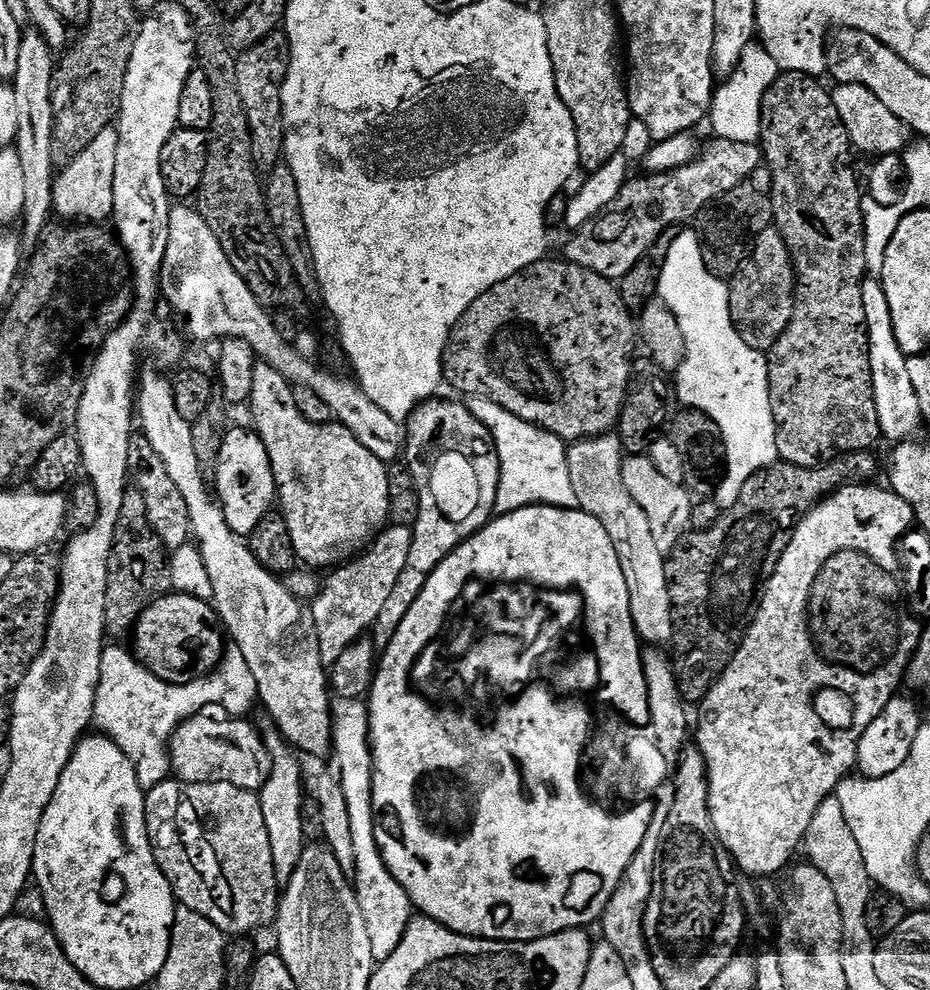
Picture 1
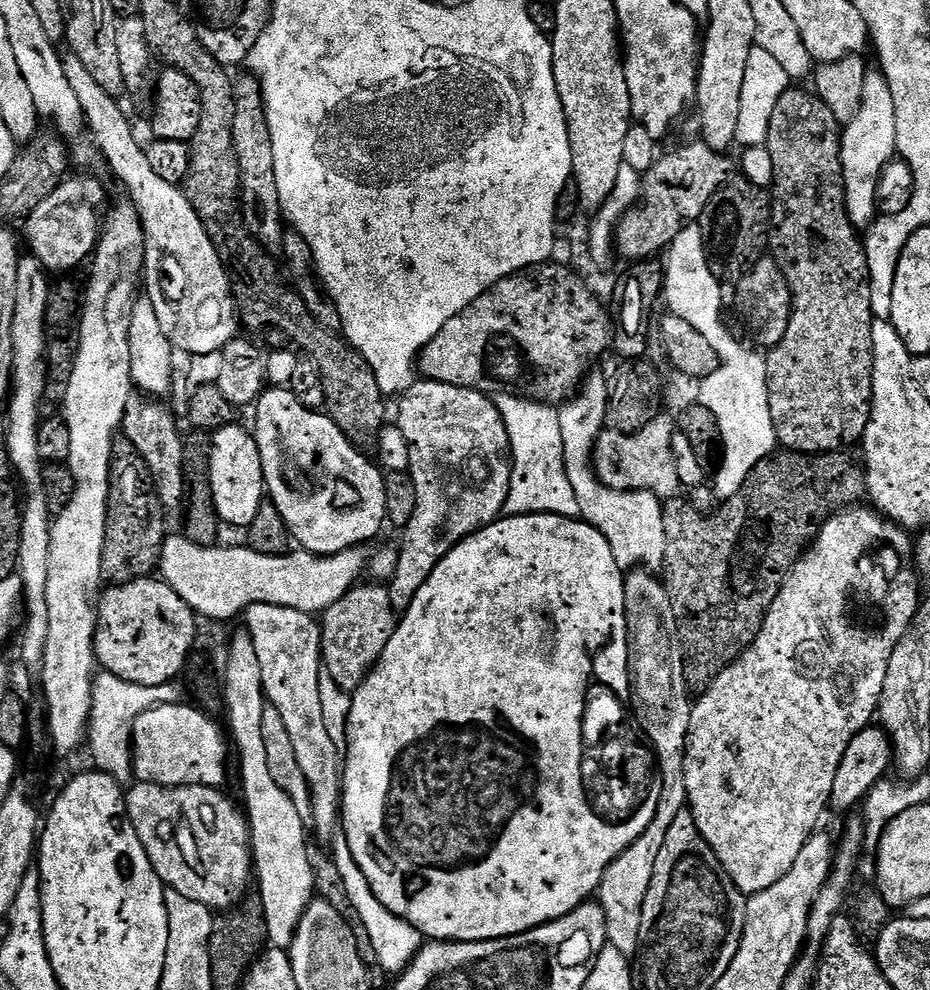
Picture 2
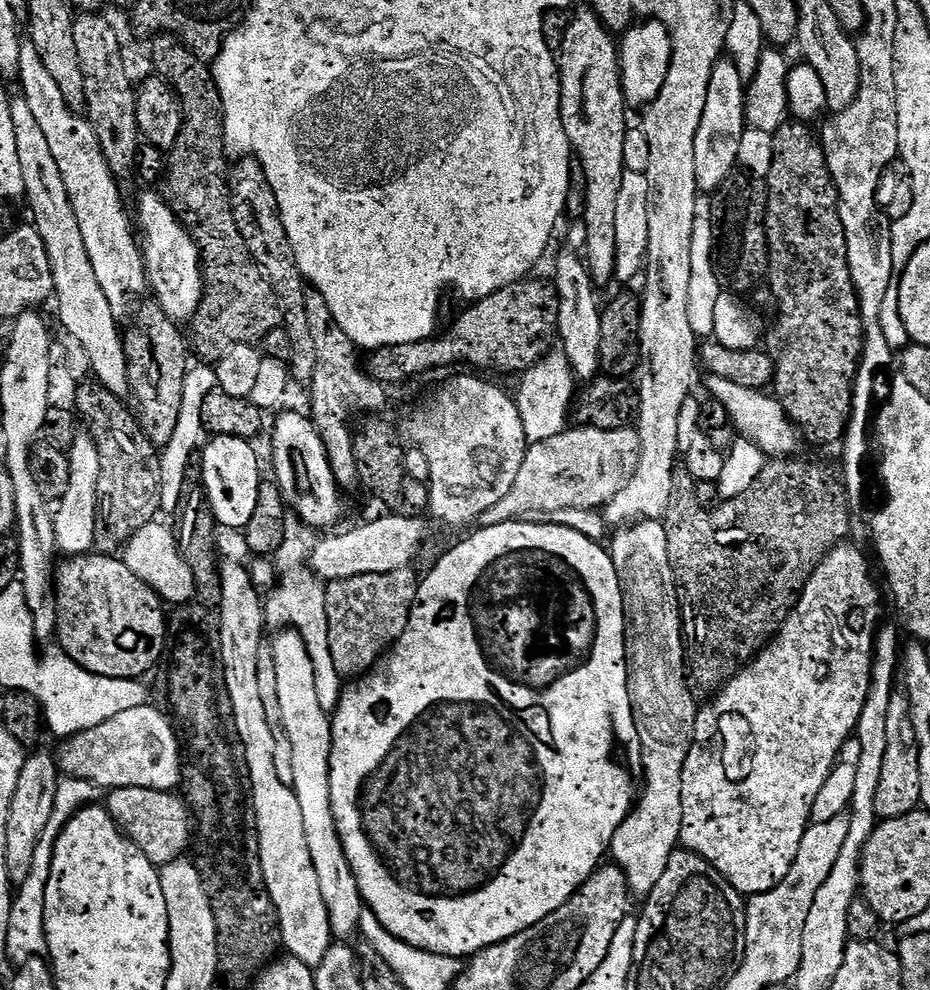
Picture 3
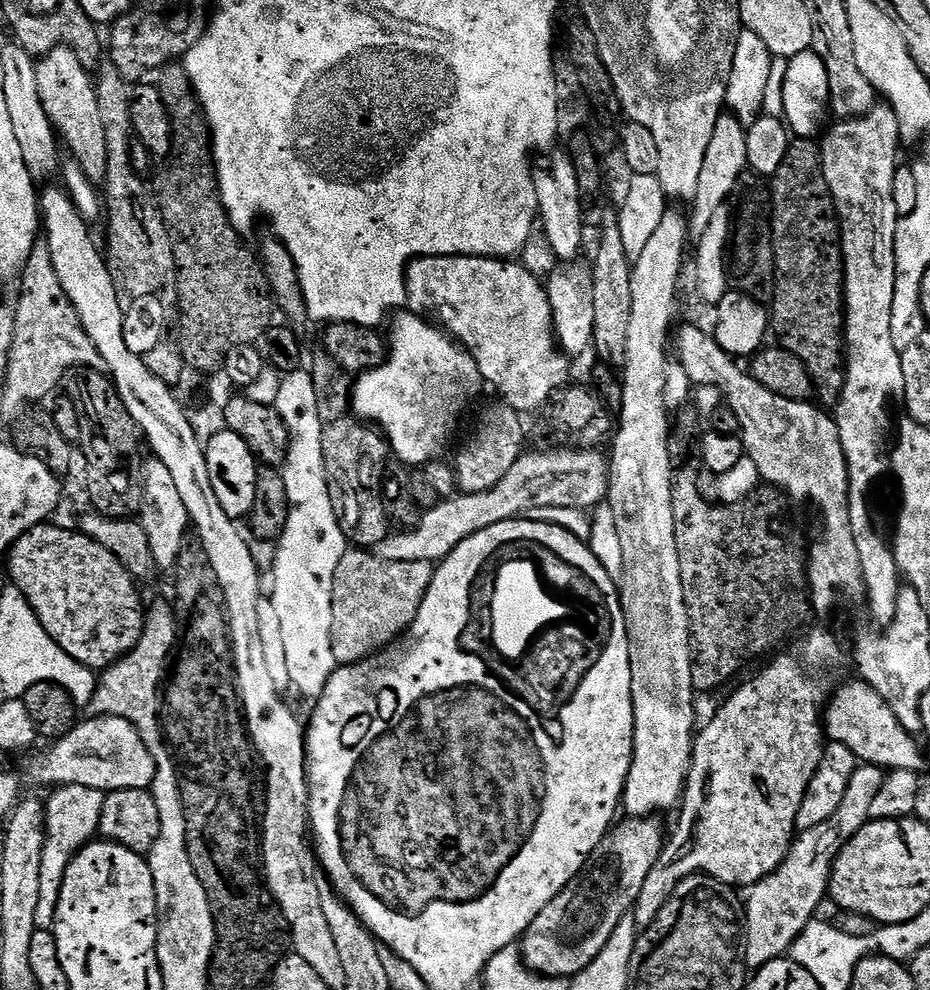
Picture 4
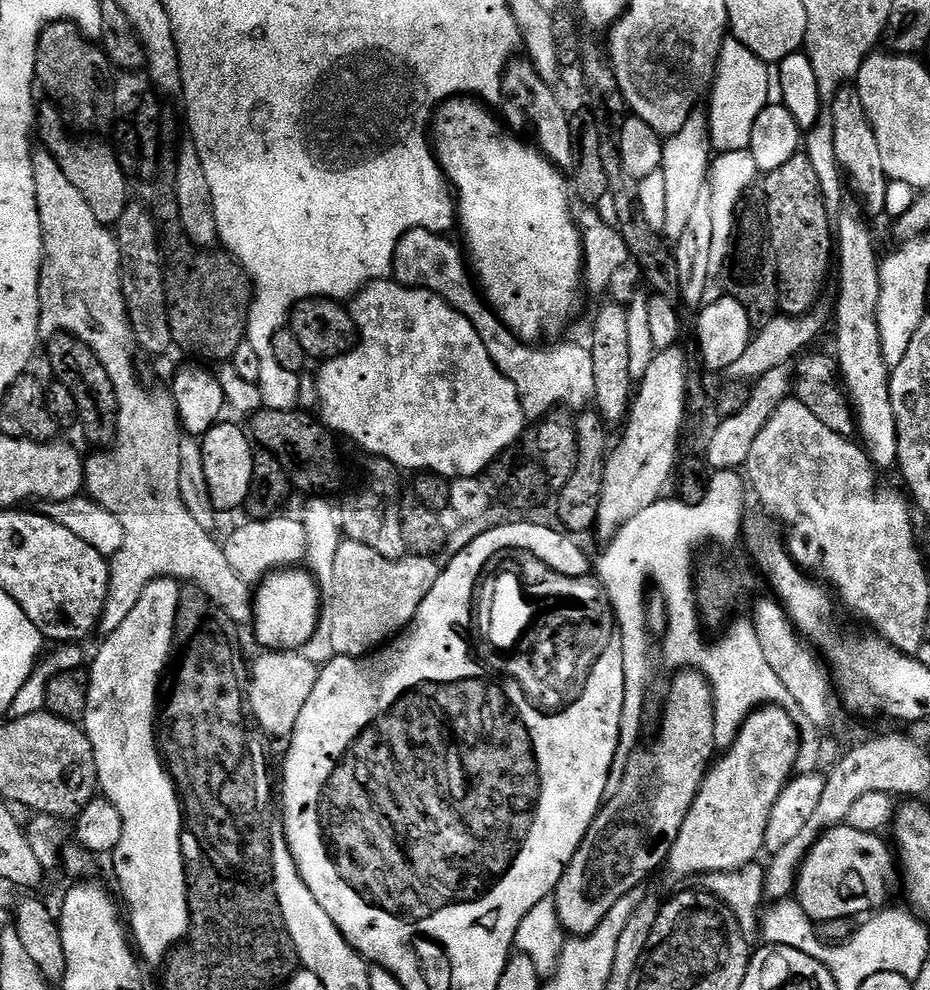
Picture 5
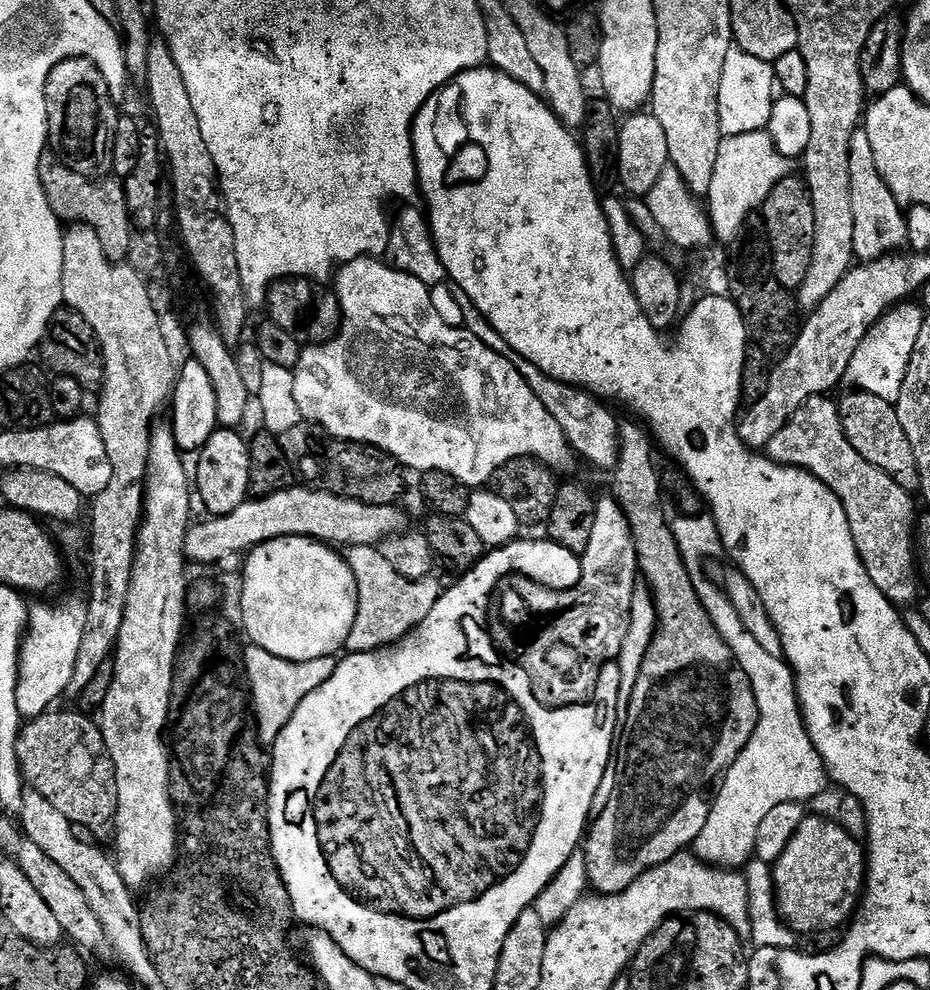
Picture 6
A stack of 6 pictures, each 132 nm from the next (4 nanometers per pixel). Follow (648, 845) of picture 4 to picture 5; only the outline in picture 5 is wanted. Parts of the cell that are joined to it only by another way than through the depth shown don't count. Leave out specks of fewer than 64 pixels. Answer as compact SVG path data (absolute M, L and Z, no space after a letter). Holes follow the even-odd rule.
M693 670L682 672L684 673L673 680L668 690L662 726L656 743L652 747L646 747L639 744L640 740L637 737L621 739L620 749L616 752L612 764L609 780L610 795L596 815L596 821L585 836L584 843L577 850L576 857L565 868L560 885L555 890L554 901L556 900L556 912L560 915L561 924L559 927L565 933L568 931L573 937L590 935L607 918L613 903L611 899L604 900L607 892L621 894L630 891L632 887L643 885L651 872L665 867L670 850L676 841L676 835L682 828L682 822L685 821L685 816L694 798L697 797L705 774L717 755L718 711L714 706L712 688L702 672Z

